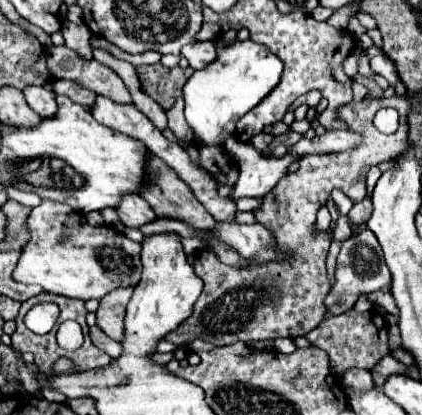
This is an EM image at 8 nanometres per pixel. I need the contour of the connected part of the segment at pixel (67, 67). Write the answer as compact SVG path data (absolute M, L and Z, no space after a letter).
M66 45L48 49L48 69L54 79L72 79L82 87L118 103L132 101L126 85L110 67L98 63L96 59L84 59Z

